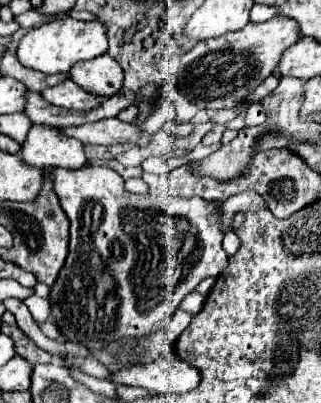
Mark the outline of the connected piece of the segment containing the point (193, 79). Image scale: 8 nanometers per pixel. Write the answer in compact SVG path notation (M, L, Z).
M270 18L262 24L246 24L238 32L230 32L220 38L212 38L206 42L198 42L190 52L180 58L178 72L178 90L188 100L198 102L198 108L220 110L234 108L246 96L254 92L254 88L274 72L282 50L292 46L300 38L298 26L288 18Z

